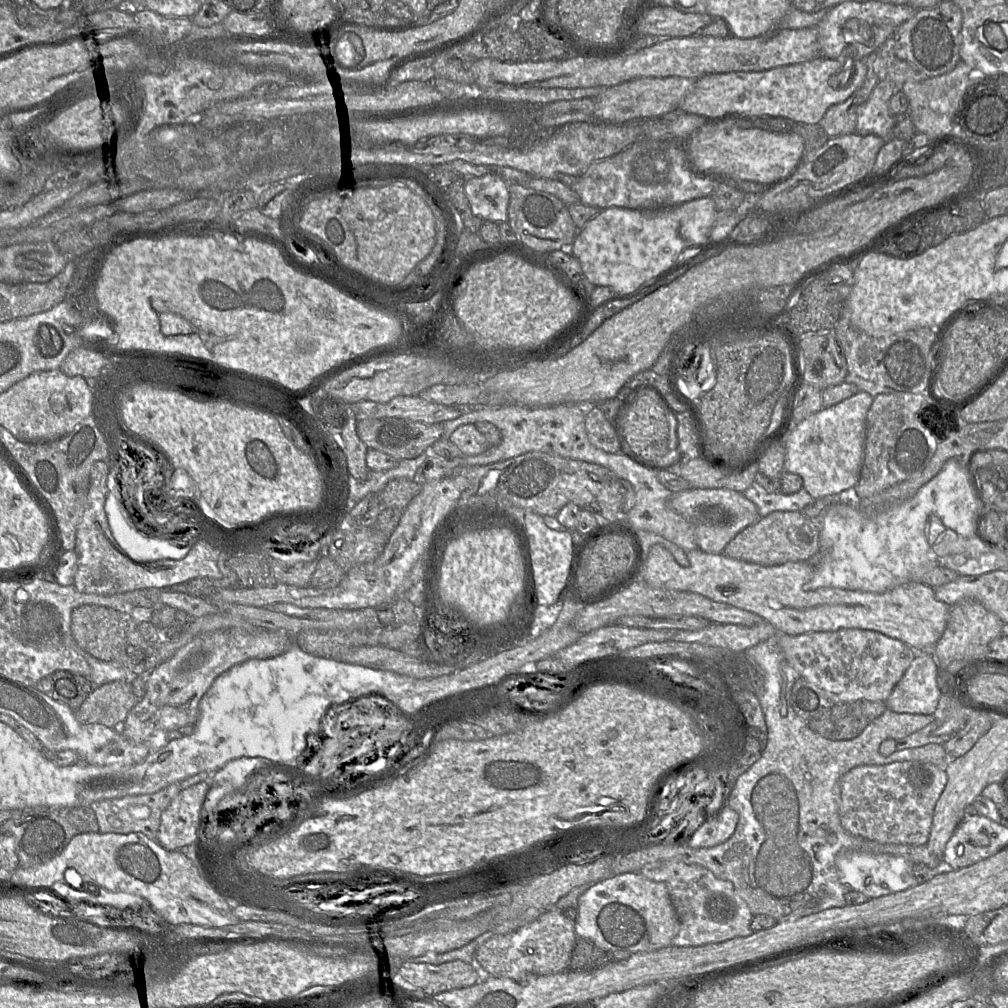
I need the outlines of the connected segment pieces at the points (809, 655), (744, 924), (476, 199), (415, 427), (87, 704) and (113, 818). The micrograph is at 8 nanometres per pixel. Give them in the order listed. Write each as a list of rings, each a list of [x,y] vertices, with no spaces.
[[[844,629],[813,632],[798,636],[780,635],[779,645],[788,663],[814,685],[837,694],[841,699],[886,702],[918,652],[906,643],[874,630]]]
[[[659,860],[646,864],[640,873],[647,879],[667,886],[670,900],[680,921],[673,946],[690,947],[723,942],[735,937],[752,934],[752,913],[746,902],[739,897],[730,881],[717,878],[708,869],[679,860]]]
[[[492,175],[466,179],[465,194],[475,216],[497,224],[508,222],[509,185],[502,179]]]
[[[360,418],[357,434],[368,449],[375,449],[396,459],[411,459],[428,453],[430,447],[442,437],[443,423],[423,423],[404,418]]]
[[[130,680],[113,681],[95,687],[75,716],[82,724],[103,724],[122,734],[121,723],[137,701]]]
[[[173,783],[152,794],[131,795],[121,798],[104,799],[93,802],[90,807],[97,817],[100,833],[131,832],[143,833],[150,839],[156,839],[161,822],[162,812],[169,806],[171,801],[179,794],[179,783]]]

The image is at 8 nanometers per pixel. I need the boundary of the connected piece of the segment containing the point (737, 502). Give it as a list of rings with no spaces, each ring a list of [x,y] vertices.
[[[690,488],[673,493],[669,508],[695,527],[695,539],[701,551],[710,554],[723,553],[727,544],[743,529],[756,523],[761,517],[743,493],[727,489]]]

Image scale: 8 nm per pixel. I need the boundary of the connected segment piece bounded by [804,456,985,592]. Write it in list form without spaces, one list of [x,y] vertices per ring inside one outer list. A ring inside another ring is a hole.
[[[970,457],[966,462],[950,458],[940,472],[923,485],[911,498],[870,515],[862,513],[855,506],[841,502],[832,503],[824,511],[820,534],[821,563],[814,567],[812,579],[804,585],[805,591],[819,588],[841,588],[866,590],[873,592],[887,591],[910,581],[919,581],[920,577],[938,565],[932,544],[946,529],[968,536],[978,534],[978,521],[983,511],[983,502],[976,490],[971,475],[985,468],[973,469]]]

